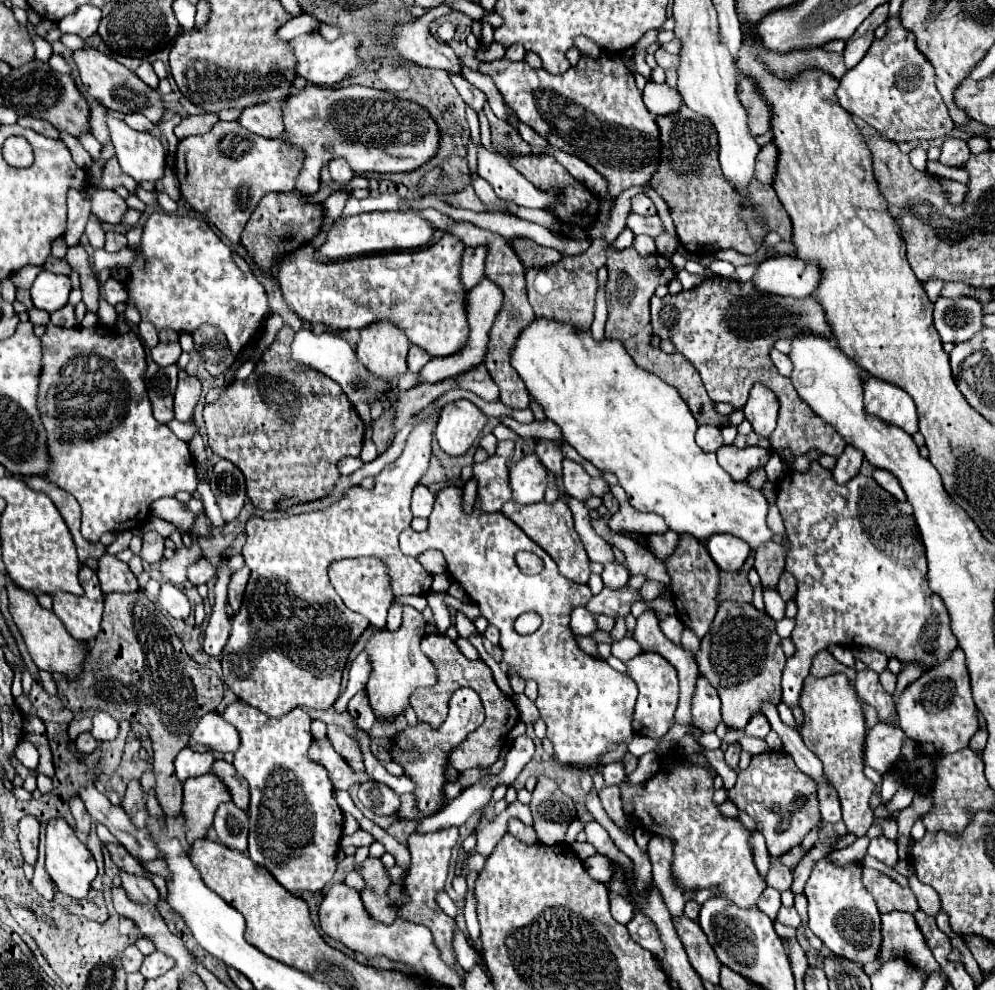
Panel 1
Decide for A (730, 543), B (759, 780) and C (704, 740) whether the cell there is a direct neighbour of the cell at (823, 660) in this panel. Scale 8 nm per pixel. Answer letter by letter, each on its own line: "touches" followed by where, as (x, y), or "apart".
A: apart
B: apart
C: apart

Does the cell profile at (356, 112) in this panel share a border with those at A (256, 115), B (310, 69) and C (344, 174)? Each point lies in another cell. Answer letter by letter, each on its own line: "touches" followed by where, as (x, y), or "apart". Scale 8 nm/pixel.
A: touches (283, 119)
B: touches (321, 85)
C: touches (346, 161)

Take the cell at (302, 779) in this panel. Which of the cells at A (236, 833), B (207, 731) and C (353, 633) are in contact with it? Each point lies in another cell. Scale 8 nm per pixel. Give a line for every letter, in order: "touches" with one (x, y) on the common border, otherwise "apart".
A: touches (247, 833)
B: touches (236, 729)
C: touches (267, 713)

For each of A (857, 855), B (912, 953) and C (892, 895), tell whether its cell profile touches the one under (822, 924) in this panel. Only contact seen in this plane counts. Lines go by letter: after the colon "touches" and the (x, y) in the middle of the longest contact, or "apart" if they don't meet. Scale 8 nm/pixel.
A: touches (841, 865)
B: touches (880, 941)
C: touches (869, 891)

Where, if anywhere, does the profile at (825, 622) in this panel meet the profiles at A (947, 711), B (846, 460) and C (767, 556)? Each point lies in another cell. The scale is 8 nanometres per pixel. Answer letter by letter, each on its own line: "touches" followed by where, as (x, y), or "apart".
A: touches (943, 661)
B: touches (841, 483)
C: touches (784, 554)

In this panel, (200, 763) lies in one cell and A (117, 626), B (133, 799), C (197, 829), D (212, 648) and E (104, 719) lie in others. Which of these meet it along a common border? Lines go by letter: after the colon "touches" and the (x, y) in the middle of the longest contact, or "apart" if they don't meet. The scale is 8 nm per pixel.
A: touches (174, 766)
B: apart
C: touches (197, 775)
D: apart
E: apart

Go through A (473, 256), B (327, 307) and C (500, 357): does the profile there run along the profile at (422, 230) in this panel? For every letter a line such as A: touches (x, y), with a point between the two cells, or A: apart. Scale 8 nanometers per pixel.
A: apart
B: touches (374, 253)
C: touches (426, 221)

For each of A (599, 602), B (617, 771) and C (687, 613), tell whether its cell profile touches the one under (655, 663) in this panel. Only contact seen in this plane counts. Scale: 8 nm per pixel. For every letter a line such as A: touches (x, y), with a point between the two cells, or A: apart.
A: apart
B: apart
C: apart

